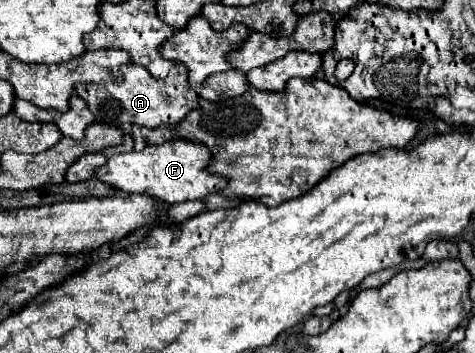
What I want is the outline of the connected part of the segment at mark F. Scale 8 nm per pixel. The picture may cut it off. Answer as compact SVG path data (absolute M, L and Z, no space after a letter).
M169 141L163 145L147 145L143 151L129 151L113 155L103 167L95 171L95 179L115 187L123 193L149 195L165 205L183 203L189 199L201 199L207 193L221 191L225 181L211 175L205 167L211 161L211 151L201 143Z

